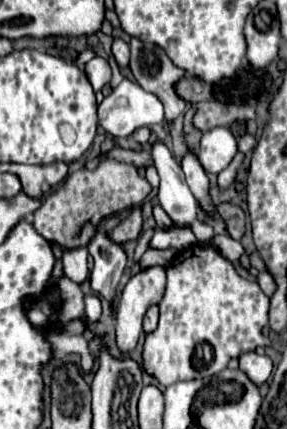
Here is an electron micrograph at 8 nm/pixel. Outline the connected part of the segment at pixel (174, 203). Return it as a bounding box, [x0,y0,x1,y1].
[153,144,213,240]

